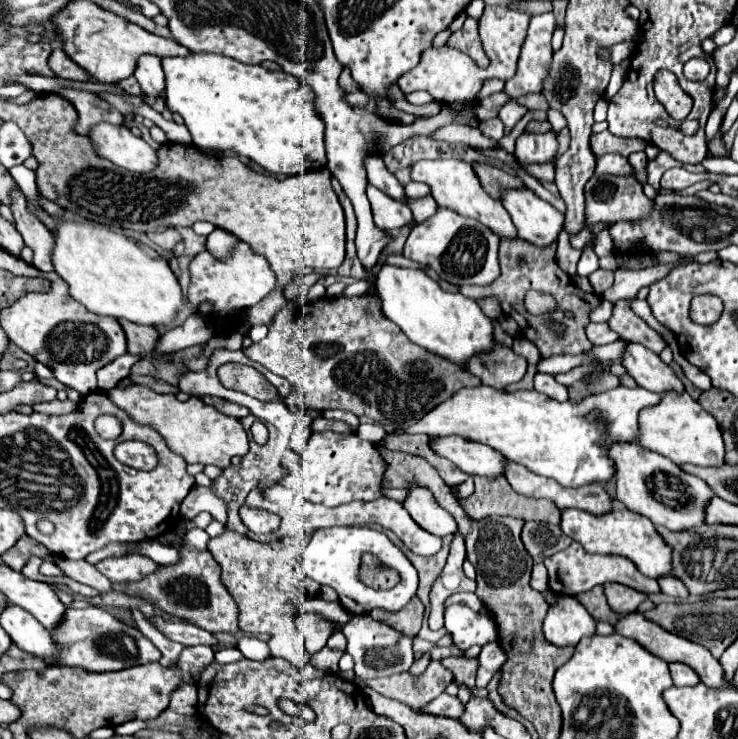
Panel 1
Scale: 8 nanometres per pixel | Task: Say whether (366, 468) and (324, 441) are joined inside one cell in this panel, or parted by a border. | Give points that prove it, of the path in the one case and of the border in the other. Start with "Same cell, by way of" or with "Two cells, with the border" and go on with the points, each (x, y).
Same cell, by way of (349, 452)

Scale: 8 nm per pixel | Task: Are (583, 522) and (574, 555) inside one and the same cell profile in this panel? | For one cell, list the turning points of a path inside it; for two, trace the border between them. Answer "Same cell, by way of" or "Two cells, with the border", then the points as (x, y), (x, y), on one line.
Two cells, with the border (572, 541), (580, 542), (588, 553), (625, 556), (625, 558), (632, 560), (645, 576), (651, 578)

